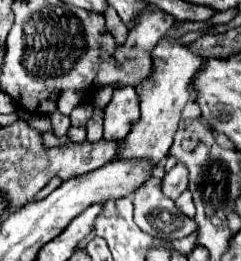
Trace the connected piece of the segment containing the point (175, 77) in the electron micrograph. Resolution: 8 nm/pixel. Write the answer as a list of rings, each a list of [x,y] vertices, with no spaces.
[[[163,37],[153,49],[153,63],[155,73],[137,87],[137,95],[141,99],[141,119],[119,145],[117,159],[151,159],[153,163],[159,163],[163,157],[167,157],[177,123],[181,119],[181,109],[191,95],[189,85],[195,73],[201,69],[203,59],[193,55],[185,45],[179,45],[177,39]]]

